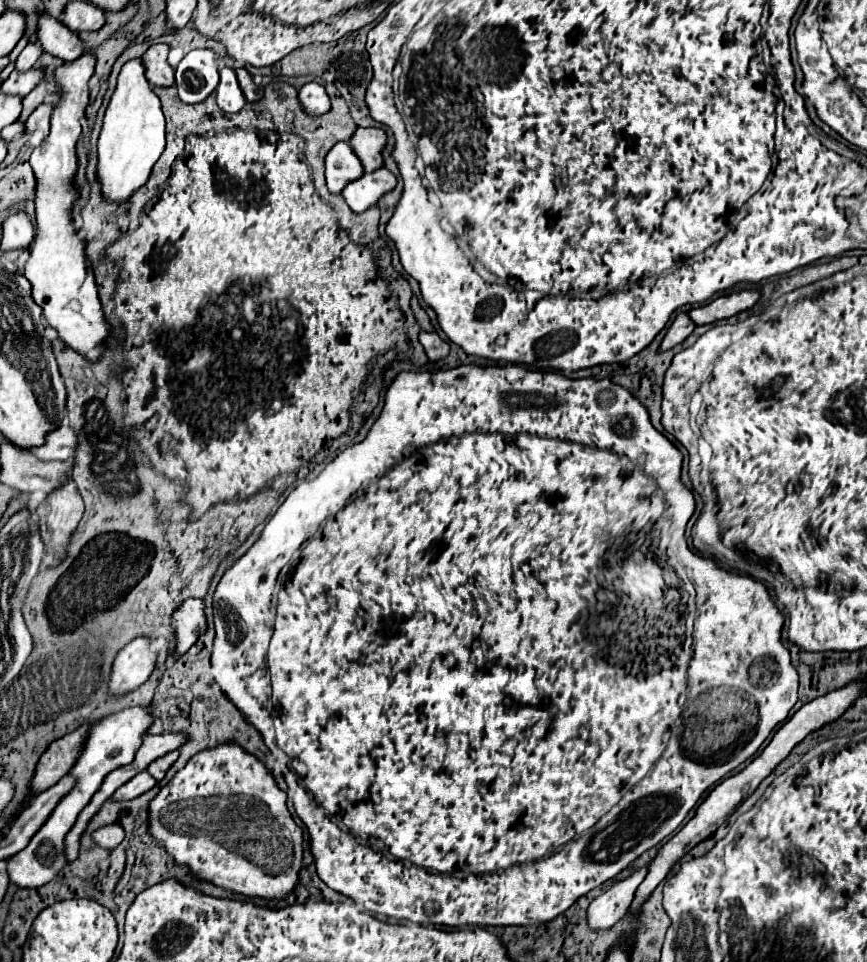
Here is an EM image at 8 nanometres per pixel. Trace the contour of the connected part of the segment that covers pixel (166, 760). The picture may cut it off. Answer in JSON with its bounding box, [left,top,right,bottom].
[147,752,179,780]

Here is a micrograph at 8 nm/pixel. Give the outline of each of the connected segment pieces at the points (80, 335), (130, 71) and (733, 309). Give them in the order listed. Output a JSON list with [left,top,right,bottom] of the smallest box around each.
[[25,50,109,362],[97,58,165,204],[689,290,759,324]]

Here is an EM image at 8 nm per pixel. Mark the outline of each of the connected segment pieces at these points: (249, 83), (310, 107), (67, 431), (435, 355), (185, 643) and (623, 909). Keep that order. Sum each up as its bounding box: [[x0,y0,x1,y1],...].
[[235,68,263,102],[297,82,331,116],[29,424,77,460],[419,332,449,362],[171,598,205,660],[587,866,647,932]]

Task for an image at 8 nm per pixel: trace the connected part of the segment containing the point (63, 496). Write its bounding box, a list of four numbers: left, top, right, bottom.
[37,476,83,564]

